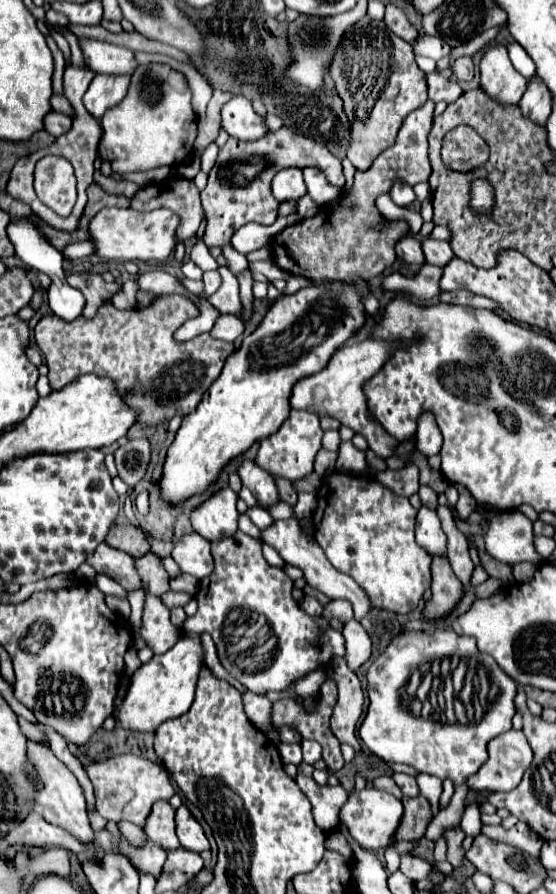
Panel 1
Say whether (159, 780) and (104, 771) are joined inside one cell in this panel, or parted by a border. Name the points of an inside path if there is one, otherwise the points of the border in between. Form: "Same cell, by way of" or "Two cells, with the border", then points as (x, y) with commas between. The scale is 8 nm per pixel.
Same cell, by way of (139, 785)

